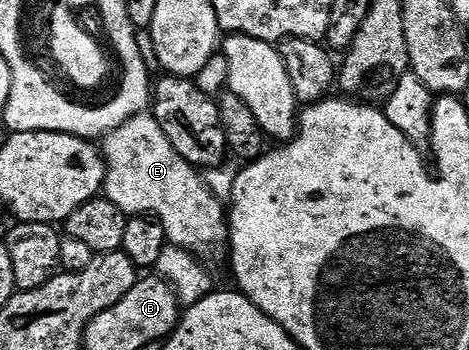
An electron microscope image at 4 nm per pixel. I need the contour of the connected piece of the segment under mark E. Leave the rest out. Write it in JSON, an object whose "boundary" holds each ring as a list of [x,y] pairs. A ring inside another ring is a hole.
{"boundary":[[[133,113],[127,121],[109,131],[102,139],[102,154],[104,157],[104,189],[103,194],[111,203],[118,205],[125,215],[151,215],[164,226],[164,232],[169,244],[182,247],[197,256],[204,257],[207,251],[216,251],[220,243],[227,244],[228,216],[221,196],[215,195],[209,189],[205,176],[197,168],[185,161],[170,145],[170,138],[162,131],[152,113]]]}

